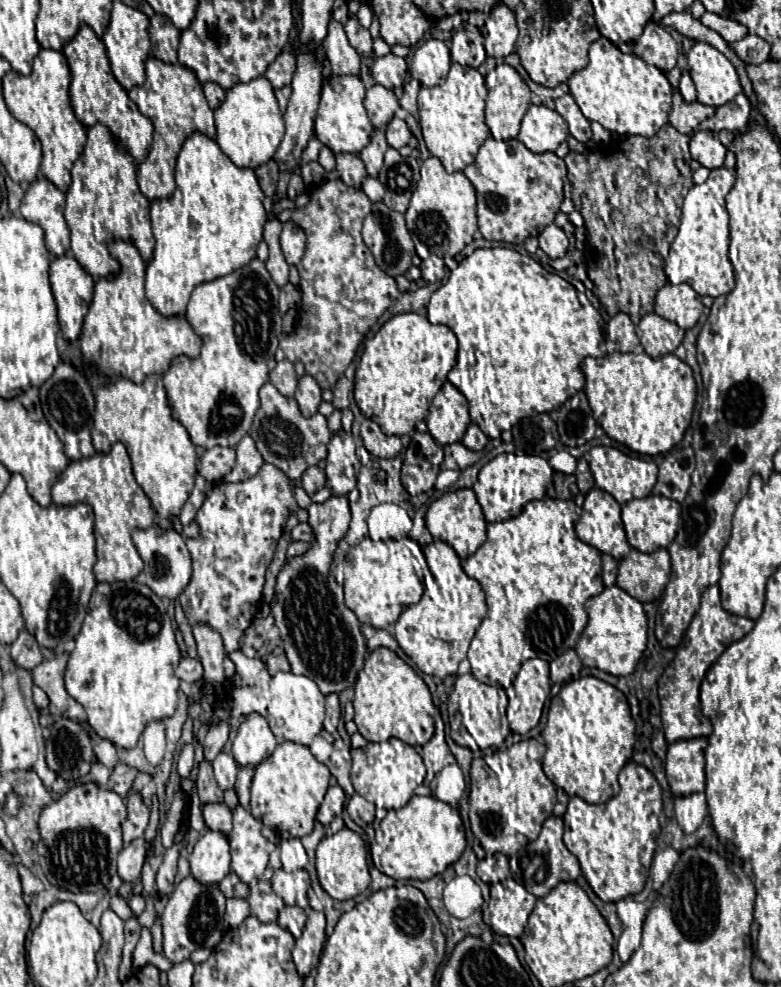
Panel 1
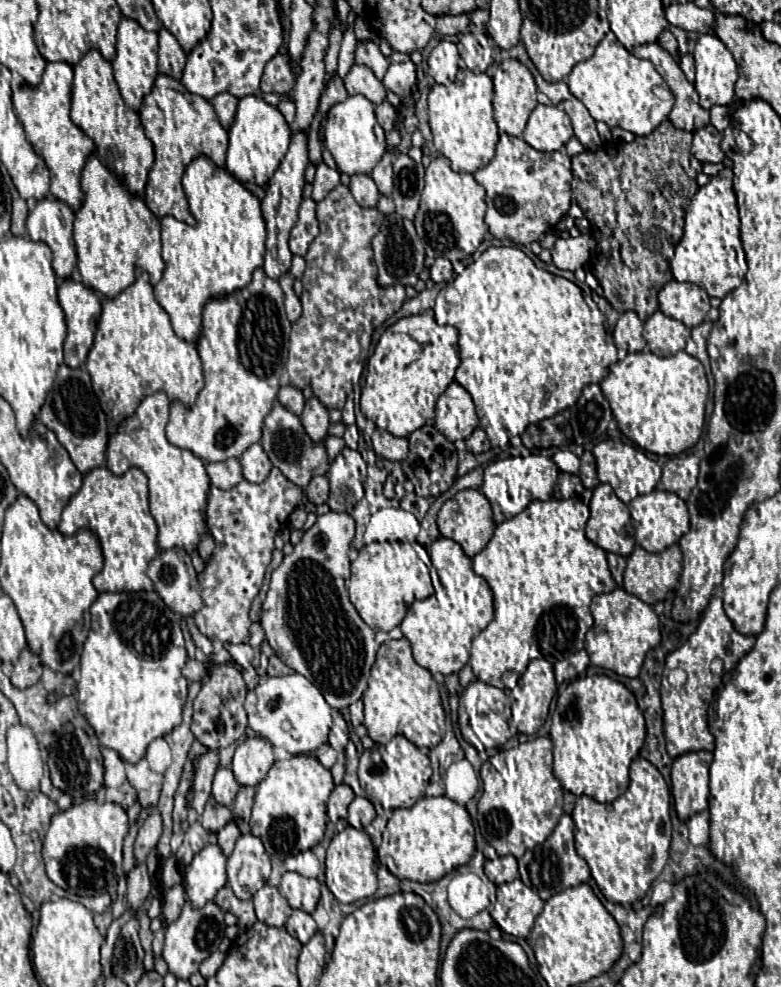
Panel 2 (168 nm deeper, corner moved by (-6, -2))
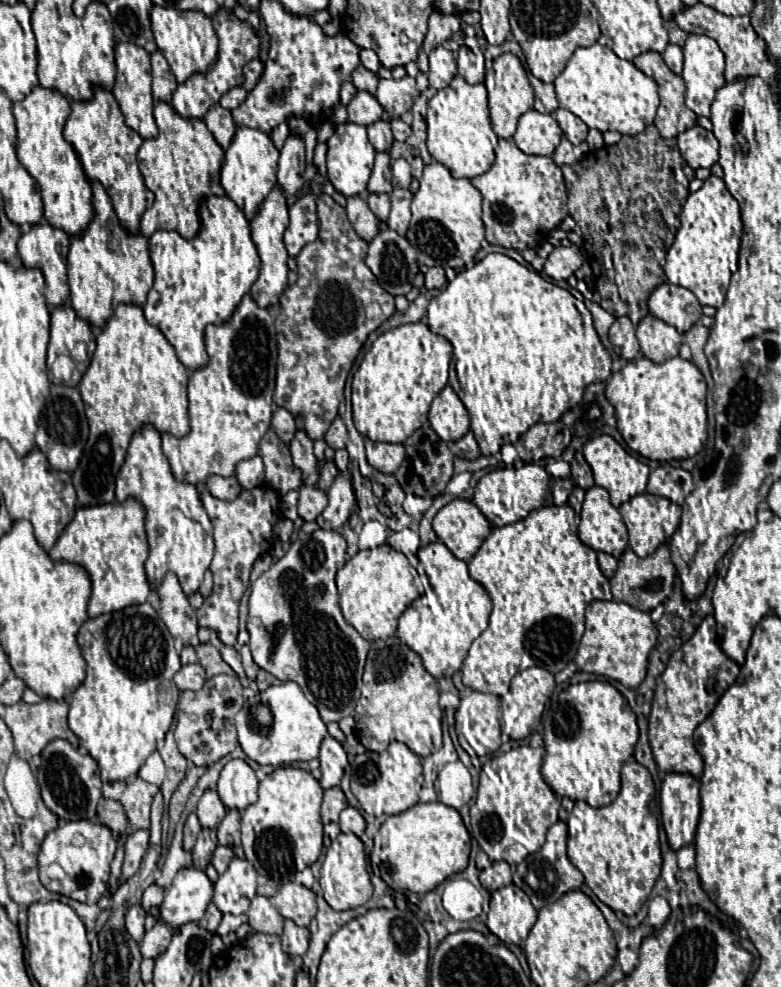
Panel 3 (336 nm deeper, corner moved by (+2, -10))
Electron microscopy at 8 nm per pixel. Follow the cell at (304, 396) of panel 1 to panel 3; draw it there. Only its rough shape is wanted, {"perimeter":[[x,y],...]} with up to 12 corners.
{"perimeter":[[298,430],[290,442],[294,464],[304,480],[316,472],[314,440]]}

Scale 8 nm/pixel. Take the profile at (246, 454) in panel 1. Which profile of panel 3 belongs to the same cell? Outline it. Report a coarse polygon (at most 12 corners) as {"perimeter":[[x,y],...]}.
{"perimeter":[[260,456],[242,460],[236,466],[236,480],[242,488],[264,482]]}

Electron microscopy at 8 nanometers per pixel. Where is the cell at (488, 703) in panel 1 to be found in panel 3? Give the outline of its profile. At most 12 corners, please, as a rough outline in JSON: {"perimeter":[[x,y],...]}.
{"perimeter":[[472,692],[456,710],[475,768],[502,745],[500,700]]}

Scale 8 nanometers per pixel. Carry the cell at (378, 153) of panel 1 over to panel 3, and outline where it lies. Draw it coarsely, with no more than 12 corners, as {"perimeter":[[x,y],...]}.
{"perimeter":[[368,194],[370,210],[380,220],[390,214],[388,194]]}

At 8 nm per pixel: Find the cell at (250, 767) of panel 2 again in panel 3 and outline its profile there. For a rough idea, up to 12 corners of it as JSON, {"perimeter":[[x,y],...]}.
{"perimeter":[[246,760],[222,768],[218,796],[244,810],[256,800],[258,778]]}

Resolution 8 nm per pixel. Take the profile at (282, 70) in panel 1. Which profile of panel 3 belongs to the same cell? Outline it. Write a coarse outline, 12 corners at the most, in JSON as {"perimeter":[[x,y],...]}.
{"perimeter":[[252,60],[244,68],[244,90],[254,90],[258,84],[264,64]]}

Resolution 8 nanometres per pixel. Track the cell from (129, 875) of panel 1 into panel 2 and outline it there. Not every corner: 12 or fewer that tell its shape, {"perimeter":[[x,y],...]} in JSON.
{"perimeter":[[146,866],[128,874],[128,908],[138,912],[150,896]]}

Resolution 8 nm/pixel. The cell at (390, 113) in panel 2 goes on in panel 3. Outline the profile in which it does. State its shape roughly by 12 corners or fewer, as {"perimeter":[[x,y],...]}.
{"perimeter":[[372,122],[368,140],[376,150],[388,150],[394,142],[390,122]]}

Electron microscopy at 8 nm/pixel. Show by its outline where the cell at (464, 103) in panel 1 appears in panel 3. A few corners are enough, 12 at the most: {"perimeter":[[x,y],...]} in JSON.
{"perimeter":[[456,76],[428,100],[428,152],[484,174],[498,138],[484,84]]}

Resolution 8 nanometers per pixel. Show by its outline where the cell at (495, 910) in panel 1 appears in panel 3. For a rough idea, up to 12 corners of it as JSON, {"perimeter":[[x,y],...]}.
{"perimeter":[[514,884],[490,898],[486,926],[522,944],[536,908]]}

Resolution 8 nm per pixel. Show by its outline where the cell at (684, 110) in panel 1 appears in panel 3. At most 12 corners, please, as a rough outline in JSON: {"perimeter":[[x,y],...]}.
{"perimeter":[[658,52],[636,56],[634,66],[658,84],[654,126],[674,138],[696,126],[684,104],[684,80]]}

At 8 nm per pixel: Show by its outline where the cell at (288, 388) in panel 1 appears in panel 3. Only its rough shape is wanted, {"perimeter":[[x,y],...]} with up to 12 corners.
{"perimeter":[[276,408],[272,428],[288,444],[296,432],[294,416]]}

